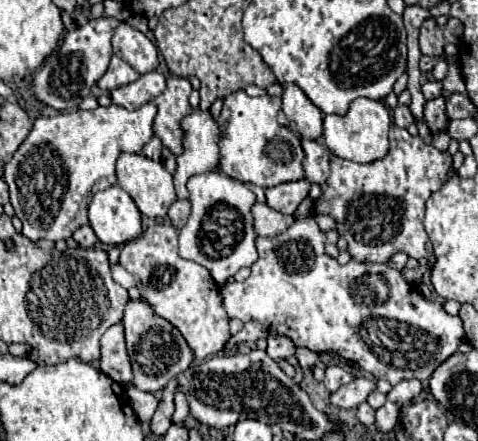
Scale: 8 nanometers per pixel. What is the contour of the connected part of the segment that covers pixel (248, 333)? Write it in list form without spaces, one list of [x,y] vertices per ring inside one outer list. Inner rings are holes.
[[[250,320],[244,324],[244,328],[236,334],[236,336],[230,336],[230,342],[226,344],[226,352],[230,352],[234,346],[238,346],[240,342],[256,342],[260,338],[268,338],[268,332],[262,324],[258,324],[256,320]]]

